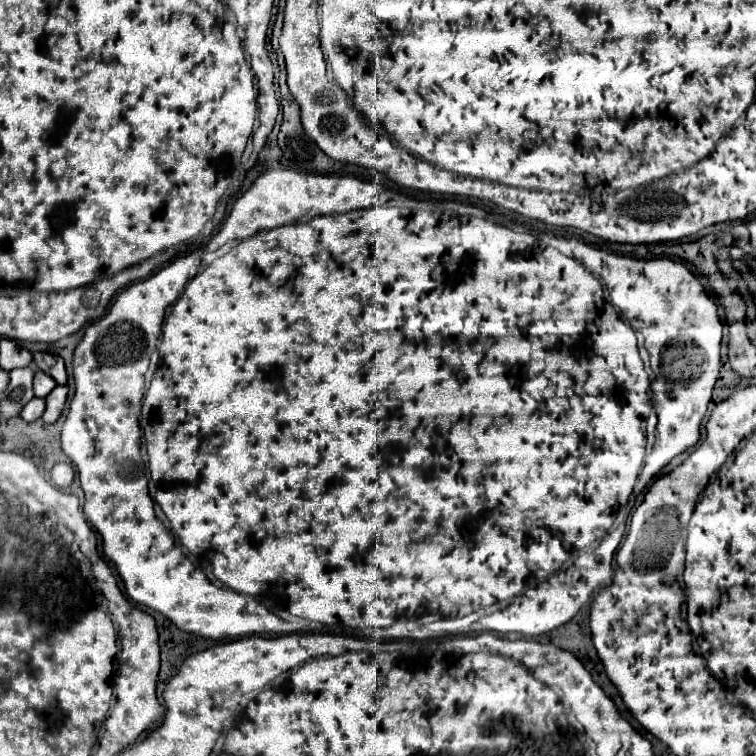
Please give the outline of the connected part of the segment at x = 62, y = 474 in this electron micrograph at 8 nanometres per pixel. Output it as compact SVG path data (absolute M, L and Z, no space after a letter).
M66 462L54 464L54 468L52 468L52 482L58 488L68 488L72 484L72 478L74 478L74 468L70 464L66 464Z

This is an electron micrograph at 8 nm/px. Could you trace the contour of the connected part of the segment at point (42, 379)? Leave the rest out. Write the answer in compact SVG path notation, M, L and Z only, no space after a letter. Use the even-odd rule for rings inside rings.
M36 370L36 376L34 376L34 394L38 398L46 398L54 388L56 388L56 382L48 374L42 374L40 370Z

